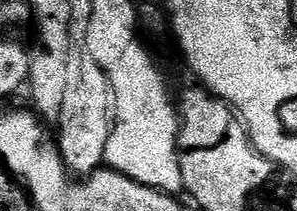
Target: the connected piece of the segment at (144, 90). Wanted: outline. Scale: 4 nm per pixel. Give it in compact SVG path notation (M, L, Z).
M143 46L124 54L122 64L114 65L116 71L111 82L118 86L118 107L114 111L114 126L112 135L108 135L105 164L123 173L125 177L132 178L136 183L158 189L161 193L178 195L183 192L180 163L178 162L178 126L180 124L176 105L170 102L170 93L166 90L166 81L162 78L160 70L154 66L150 58L151 50Z

